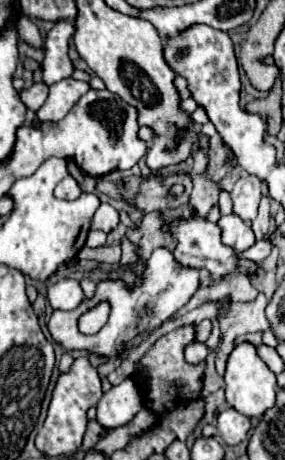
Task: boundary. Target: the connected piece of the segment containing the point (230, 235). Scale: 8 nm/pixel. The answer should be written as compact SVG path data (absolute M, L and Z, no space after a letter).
M226 215L226 217L220 217L218 221L218 227L222 229L222 243L232 247L236 253L248 249L254 245L254 233L252 233L252 227L248 223L244 223L238 215Z

